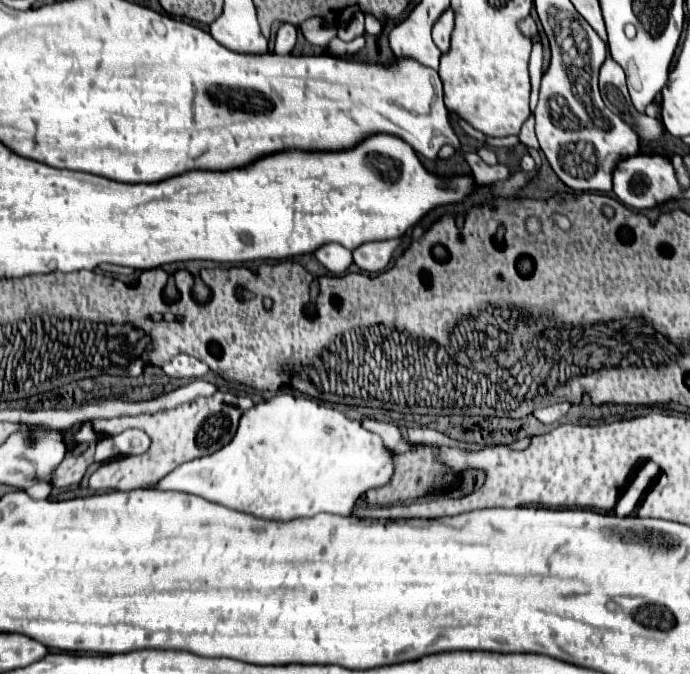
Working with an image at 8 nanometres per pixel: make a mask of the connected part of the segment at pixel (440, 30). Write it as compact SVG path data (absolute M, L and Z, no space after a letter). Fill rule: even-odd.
M449 8L434 24L434 37L437 37L437 48L441 52L449 50L449 36L453 31L453 10Z

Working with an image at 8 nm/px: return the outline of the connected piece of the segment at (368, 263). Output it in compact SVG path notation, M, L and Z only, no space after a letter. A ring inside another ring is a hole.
M402 238L385 240L385 242L367 242L353 250L353 262L369 274L379 274L389 268L393 252L401 245Z

